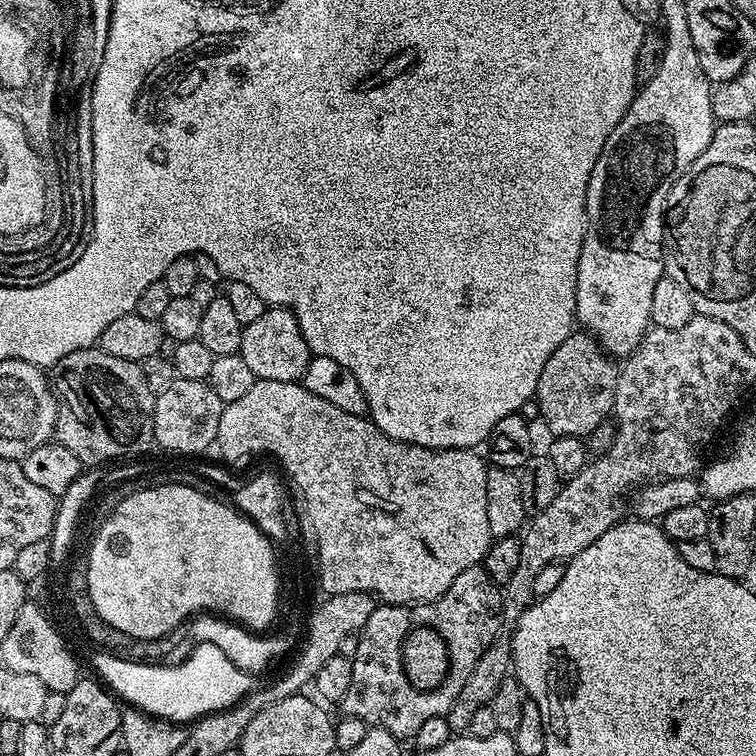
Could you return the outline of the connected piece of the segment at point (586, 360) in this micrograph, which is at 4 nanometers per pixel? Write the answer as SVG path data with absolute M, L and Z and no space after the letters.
M573 330L566 342L546 358L546 366L542 366L542 378L538 378L534 397L539 419L544 420L553 437L588 438L607 416L609 419L613 415L619 377L617 361L605 352L603 344L583 330Z

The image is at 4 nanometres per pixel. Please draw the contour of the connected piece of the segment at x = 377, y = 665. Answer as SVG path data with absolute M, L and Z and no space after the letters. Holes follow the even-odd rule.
M444 593L442 597L444 600L439 597L437 600L431 600L429 604L416 604L416 612L404 612L408 606L406 604L377 603L374 614L370 614L370 618L366 618L366 626L362 626L359 631L358 650L355 651L351 659L353 682L350 690L346 690L346 698L342 701L343 715L362 718L368 725L384 728L397 738L415 737L416 731L430 718L447 716L448 711L454 706L458 694L462 694L462 686L466 686L466 678L470 678L474 666L478 666L478 658L482 658L482 654L497 638L492 632L484 632L484 624L480 624L480 628L472 628L472 624L476 624L476 620L472 620L472 612L468 612L468 608L464 608L464 604L468 604L468 600L448 600L448 596L445 596ZM417 625L435 629L438 635L444 639L448 648L448 672L437 688L428 691L416 688L404 672L403 666L404 638Z

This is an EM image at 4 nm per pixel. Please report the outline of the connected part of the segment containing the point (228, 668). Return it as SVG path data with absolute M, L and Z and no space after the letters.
M200 644L185 660L165 668L150 668L147 664L121 660L119 655L104 650L93 658L92 664L96 667L95 675L121 701L173 722L192 722L210 712L221 712L254 691L253 673L230 662L230 658L213 644Z

